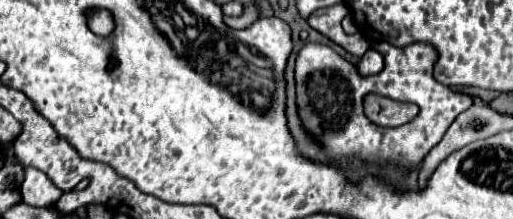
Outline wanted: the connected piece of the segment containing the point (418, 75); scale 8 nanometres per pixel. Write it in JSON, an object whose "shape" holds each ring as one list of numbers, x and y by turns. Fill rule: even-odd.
{"shape":[[381,40,376,48,385,59,385,69,371,77,361,77,349,61,295,61,297,115,311,139,325,149,329,161,357,157,369,165,395,165,413,171,441,141,459,111,473,105,473,99,453,93,433,79,433,65,437,61,437,49,433,45,411,43,407,47,395,47],[367,93,415,103,420,109,416,122,401,127,379,127,371,123,363,113,363,97]]}

